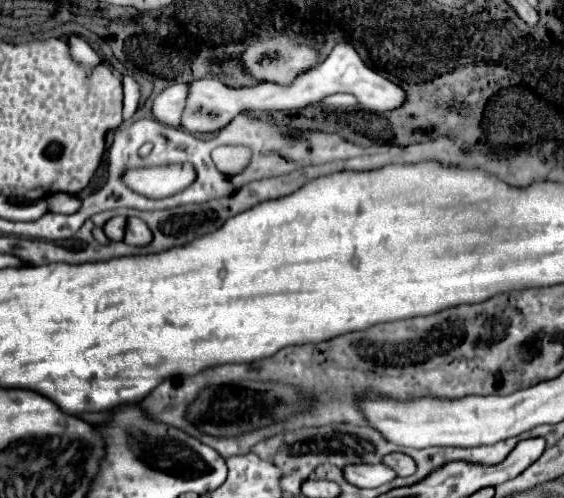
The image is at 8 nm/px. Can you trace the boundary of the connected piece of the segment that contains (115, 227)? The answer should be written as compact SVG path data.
M113 216L109 222L105 222L103 232L109 240L123 240L123 226L125 226L125 216Z

